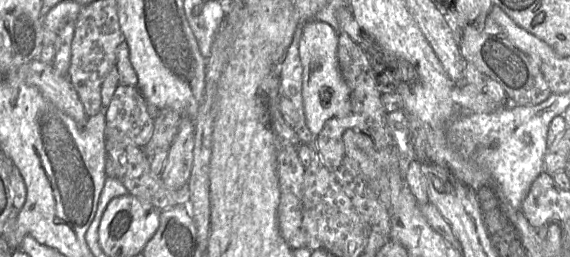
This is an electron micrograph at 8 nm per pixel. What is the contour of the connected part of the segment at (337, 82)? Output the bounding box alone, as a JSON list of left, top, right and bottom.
[299,19,351,137]

